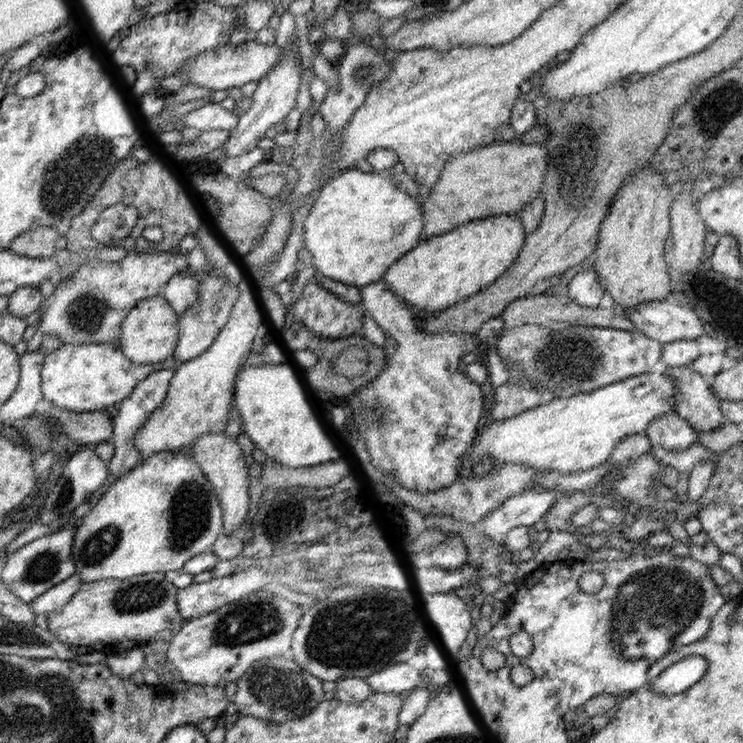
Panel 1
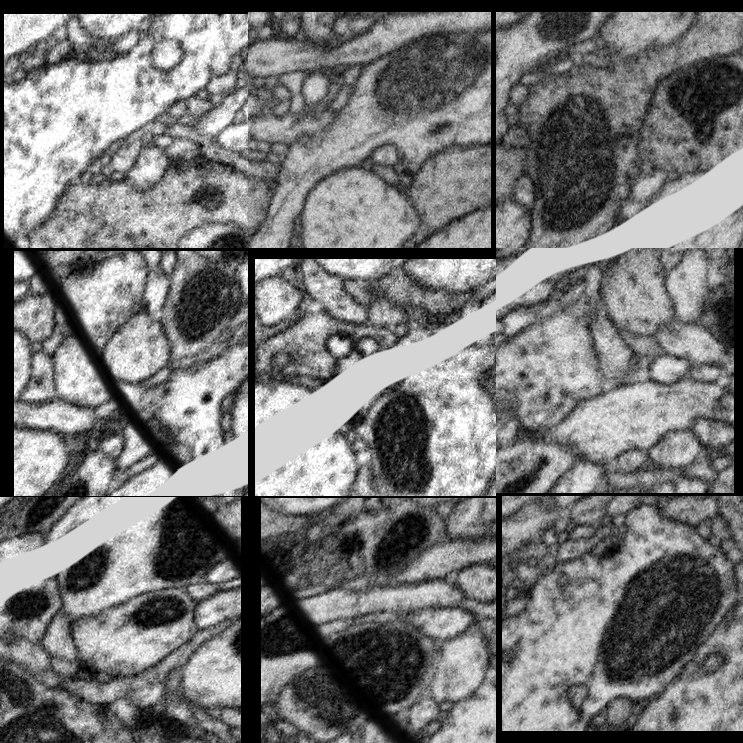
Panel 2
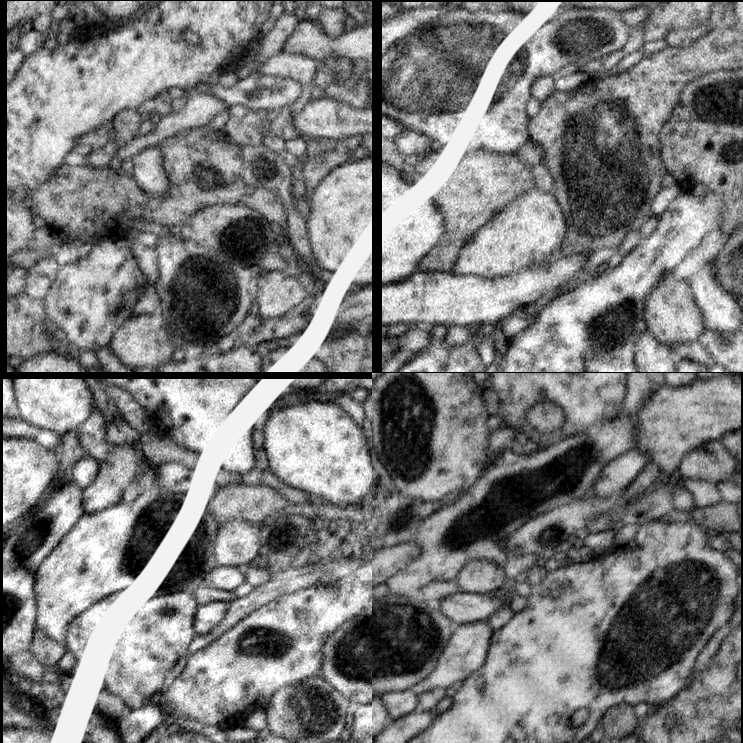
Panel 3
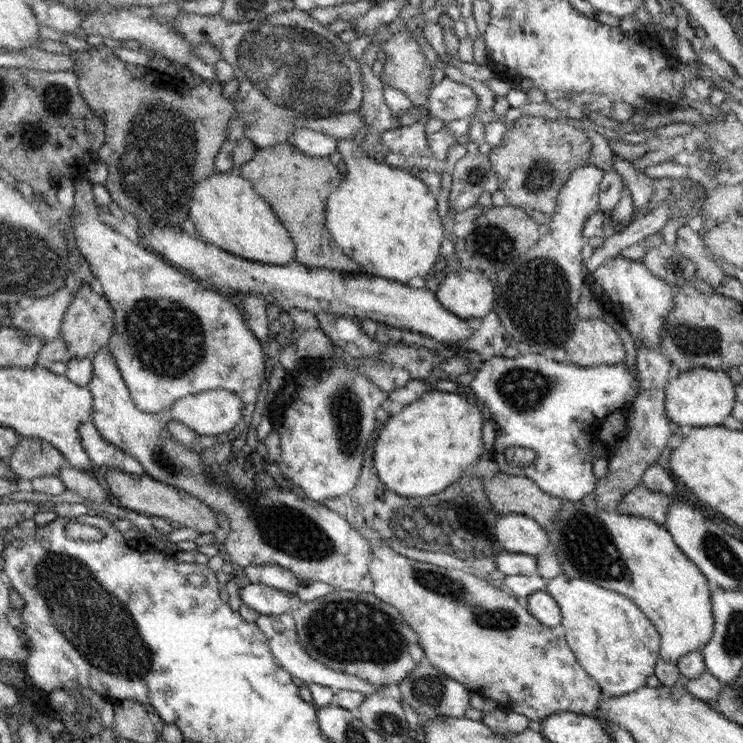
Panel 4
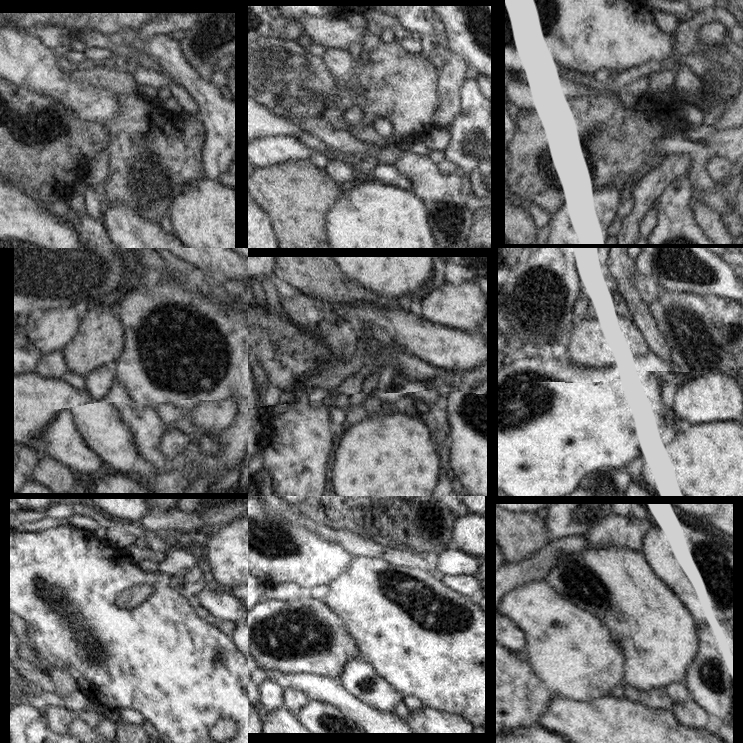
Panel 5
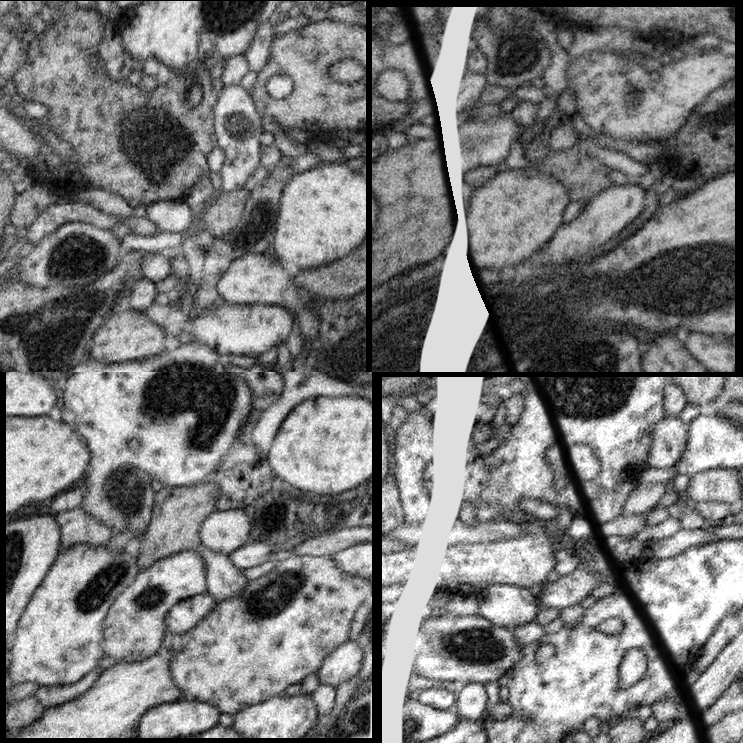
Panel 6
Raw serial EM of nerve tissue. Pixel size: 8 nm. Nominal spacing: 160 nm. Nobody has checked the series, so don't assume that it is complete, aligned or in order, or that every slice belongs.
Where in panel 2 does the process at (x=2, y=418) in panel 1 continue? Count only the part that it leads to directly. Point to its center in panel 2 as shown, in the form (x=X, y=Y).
(x=43, y=391)

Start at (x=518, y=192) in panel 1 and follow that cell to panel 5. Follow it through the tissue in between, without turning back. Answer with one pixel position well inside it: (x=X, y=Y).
(x=294, y=195)

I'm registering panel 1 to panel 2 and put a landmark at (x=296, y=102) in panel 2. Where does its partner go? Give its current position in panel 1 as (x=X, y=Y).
(x=301, y=102)

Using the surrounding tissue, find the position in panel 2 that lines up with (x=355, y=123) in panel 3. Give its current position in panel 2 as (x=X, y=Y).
(x=343, y=132)

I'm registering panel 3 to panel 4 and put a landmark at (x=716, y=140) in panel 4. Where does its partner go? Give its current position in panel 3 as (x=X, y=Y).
(x=22, y=134)

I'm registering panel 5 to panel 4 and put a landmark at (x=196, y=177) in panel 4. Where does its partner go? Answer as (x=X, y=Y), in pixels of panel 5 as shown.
(x=184, y=193)

